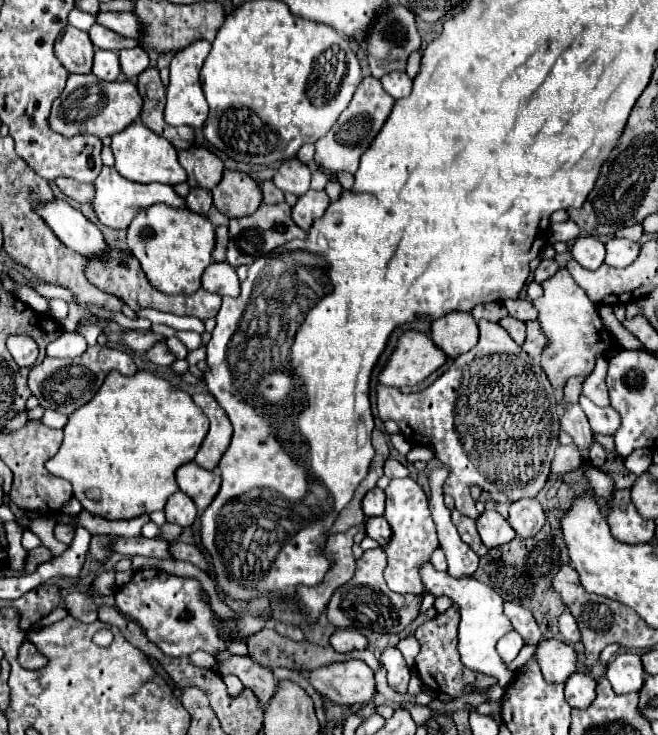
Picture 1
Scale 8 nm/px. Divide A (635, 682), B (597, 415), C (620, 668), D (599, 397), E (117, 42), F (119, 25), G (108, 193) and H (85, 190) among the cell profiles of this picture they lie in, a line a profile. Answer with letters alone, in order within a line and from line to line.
A C
B
D
E
F
G
H

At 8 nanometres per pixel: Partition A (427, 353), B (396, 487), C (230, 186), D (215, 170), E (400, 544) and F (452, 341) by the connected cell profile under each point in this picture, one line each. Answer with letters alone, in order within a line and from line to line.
A
B E
C
D
F

